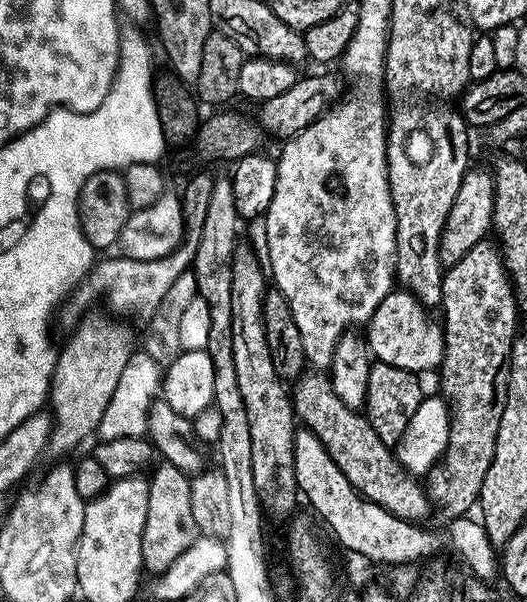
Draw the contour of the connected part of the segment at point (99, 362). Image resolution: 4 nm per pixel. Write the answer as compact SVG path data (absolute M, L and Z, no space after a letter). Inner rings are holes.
M88 312L72 328L76 329L63 349L61 345L55 359L49 394L49 412L54 421L46 448L55 459L66 458L63 457L66 453L73 452L90 433L98 430L101 415L105 415L105 407L109 407L109 399L113 399L113 390L121 380L121 371L125 371L125 363L129 363L131 354L137 349L137 333L127 326L130 324L120 323L114 316L99 312Z

